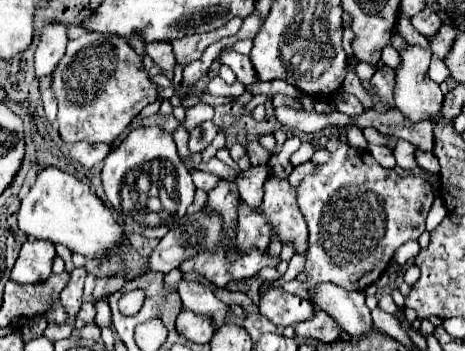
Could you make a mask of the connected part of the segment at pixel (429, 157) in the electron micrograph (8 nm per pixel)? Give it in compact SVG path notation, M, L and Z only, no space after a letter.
M416 150L416 160L418 160L418 164L420 164L424 170L430 170L430 172L440 172L438 158L436 158L432 152L422 152L422 150Z

